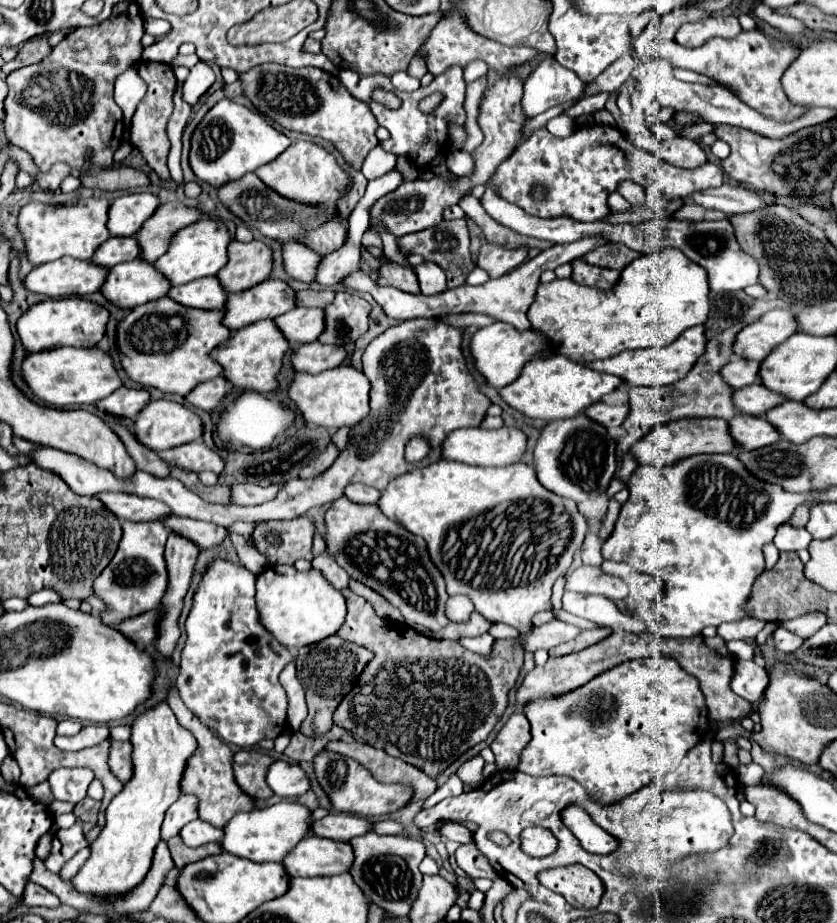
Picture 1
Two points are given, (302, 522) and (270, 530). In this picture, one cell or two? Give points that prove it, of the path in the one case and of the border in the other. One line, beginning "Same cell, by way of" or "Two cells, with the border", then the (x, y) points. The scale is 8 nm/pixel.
Same cell, by way of (286, 526)

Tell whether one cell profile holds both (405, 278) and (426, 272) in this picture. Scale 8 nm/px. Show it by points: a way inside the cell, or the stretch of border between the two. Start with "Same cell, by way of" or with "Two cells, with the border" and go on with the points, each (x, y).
Two cells, with the border (403, 264), (407, 268), (412, 268), (416, 272), (416, 277), (419, 281), (421, 294)

